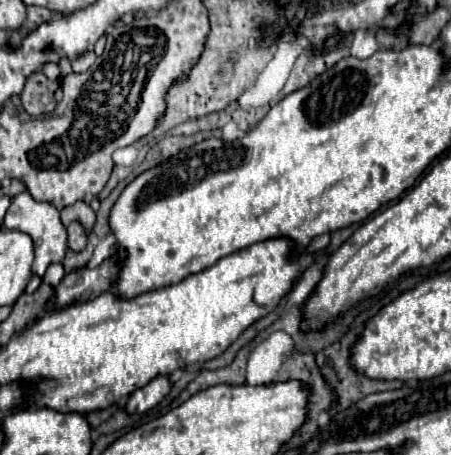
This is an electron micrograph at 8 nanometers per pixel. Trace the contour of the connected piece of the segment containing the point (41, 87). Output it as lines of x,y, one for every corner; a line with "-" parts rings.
35,73
27,79
21,93
21,103
29,115
51,113
61,99
61,83
49,81
43,73

